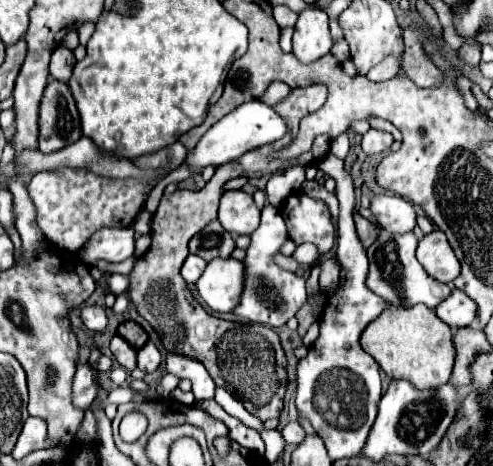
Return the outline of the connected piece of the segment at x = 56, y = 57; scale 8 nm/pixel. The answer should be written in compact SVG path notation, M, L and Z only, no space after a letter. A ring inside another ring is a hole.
M57 46L57 50L53 50L51 54L51 66L49 66L49 72L55 80L59 82L69 82L71 78L71 72L73 72L73 66L75 66L75 56L69 48L65 46Z

